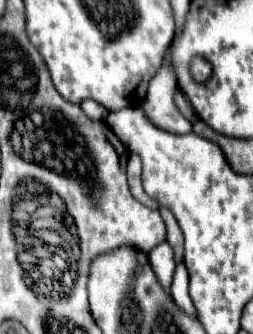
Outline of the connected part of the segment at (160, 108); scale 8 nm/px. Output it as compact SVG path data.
M166 61L162 63L160 71L154 75L154 81L150 81L146 101L142 103L142 109L146 109L146 115L160 127L170 129L172 133L190 133L190 121L178 111L174 103L174 77L170 77L170 69L166 69Z

